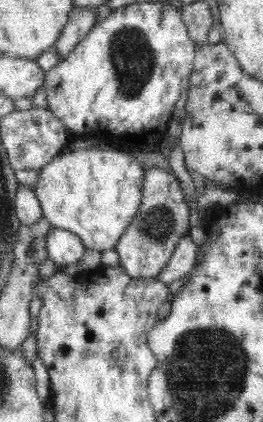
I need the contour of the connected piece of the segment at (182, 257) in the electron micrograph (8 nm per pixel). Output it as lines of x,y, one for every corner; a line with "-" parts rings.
184,235
173,251
166,267
155,278
170,285
174,281
186,277
190,269
196,265
197,251
198,247
192,242
190,235

